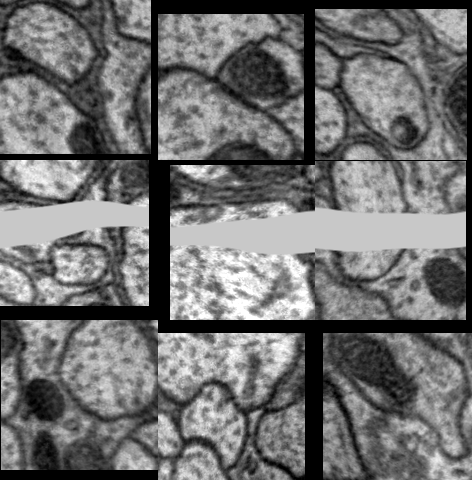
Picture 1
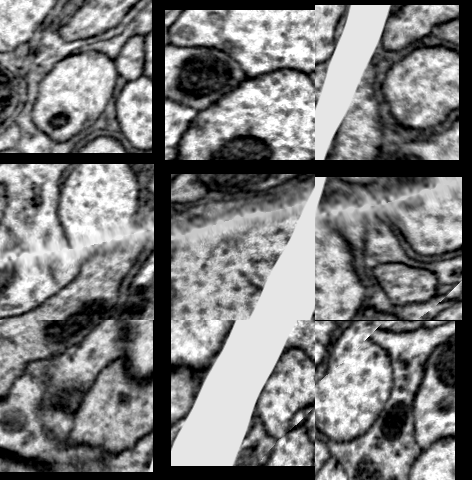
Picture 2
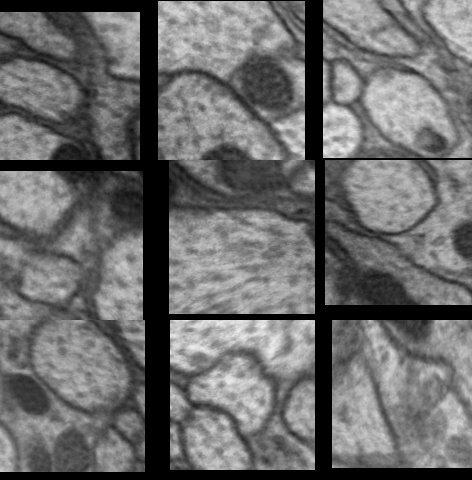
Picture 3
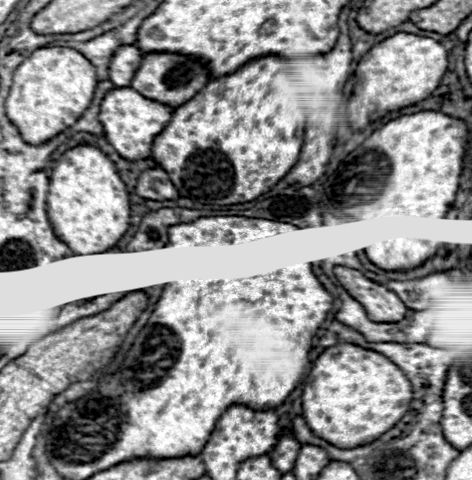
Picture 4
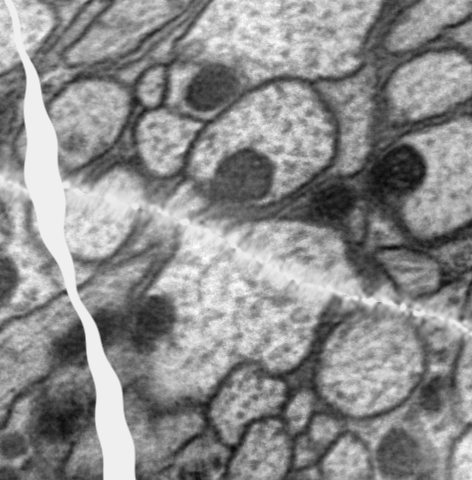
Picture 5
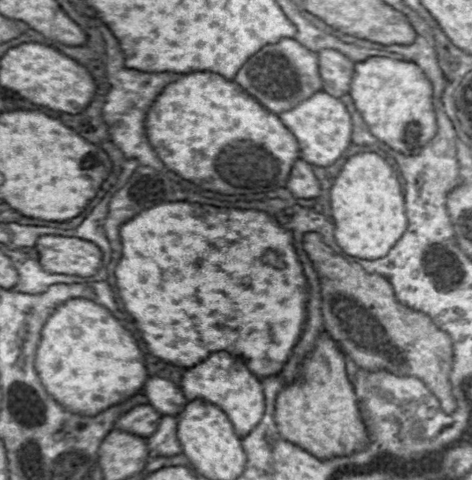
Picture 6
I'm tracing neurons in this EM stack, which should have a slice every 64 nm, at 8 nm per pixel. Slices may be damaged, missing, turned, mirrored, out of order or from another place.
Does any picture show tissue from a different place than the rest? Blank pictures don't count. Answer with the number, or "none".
none

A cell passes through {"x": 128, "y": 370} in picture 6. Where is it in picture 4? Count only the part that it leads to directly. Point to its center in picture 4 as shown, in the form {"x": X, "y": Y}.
{"x": 355, "y": 393}

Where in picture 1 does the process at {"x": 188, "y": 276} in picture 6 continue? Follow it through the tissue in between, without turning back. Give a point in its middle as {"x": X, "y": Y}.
{"x": 224, "y": 303}

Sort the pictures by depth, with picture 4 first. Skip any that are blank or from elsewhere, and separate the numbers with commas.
4, 5, 2, 3, 1, 6

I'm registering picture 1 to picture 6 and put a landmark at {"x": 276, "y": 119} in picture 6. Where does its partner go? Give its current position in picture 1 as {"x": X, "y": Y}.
{"x": 262, "y": 114}

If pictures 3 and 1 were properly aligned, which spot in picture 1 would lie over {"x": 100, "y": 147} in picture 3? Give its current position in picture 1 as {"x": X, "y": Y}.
{"x": 113, "y": 125}

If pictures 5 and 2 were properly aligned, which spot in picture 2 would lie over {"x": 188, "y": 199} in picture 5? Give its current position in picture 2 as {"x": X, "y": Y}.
{"x": 184, "y": 191}

